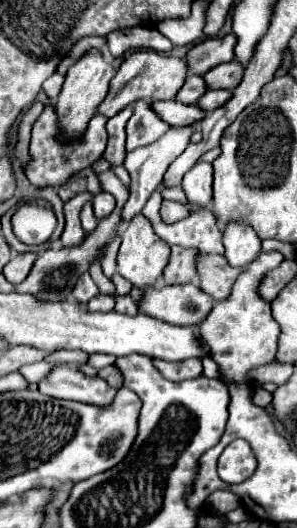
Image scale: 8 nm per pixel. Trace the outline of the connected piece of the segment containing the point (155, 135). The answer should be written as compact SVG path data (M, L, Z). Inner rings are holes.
M147 101L135 103L135 111L127 123L127 151L133 151L133 147L149 145L169 131L169 125L165 125L165 121L161 121L149 105L151 103Z

